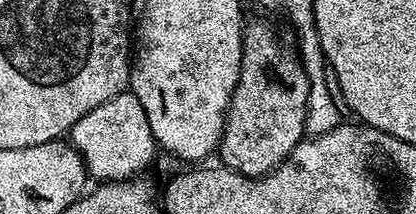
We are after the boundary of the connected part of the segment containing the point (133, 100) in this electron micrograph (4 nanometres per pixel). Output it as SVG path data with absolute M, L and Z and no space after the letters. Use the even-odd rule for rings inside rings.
M125 92L106 100L106 104L98 104L94 112L86 112L78 124L70 132L70 144L80 154L84 161L84 167L87 168L89 175L101 183L106 182L127 182L135 179L158 155L158 147L154 140L154 132L150 132L150 120L146 120L146 112L142 109L142 104L138 96L130 92Z

